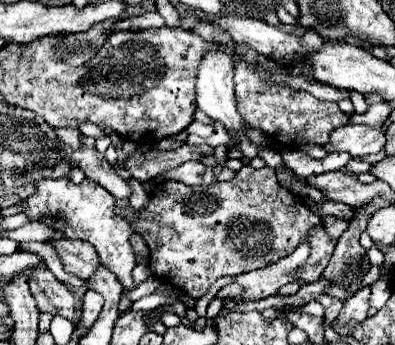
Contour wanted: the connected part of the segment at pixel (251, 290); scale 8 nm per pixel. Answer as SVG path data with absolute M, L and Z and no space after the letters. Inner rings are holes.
M316 229L308 231L308 237L286 257L280 261L266 265L264 269L256 269L252 273L242 273L236 283L244 287L244 295L240 299L264 299L268 295L276 295L278 289L290 281L296 281L294 271L304 265L304 261L310 257L310 237L316 233Z

